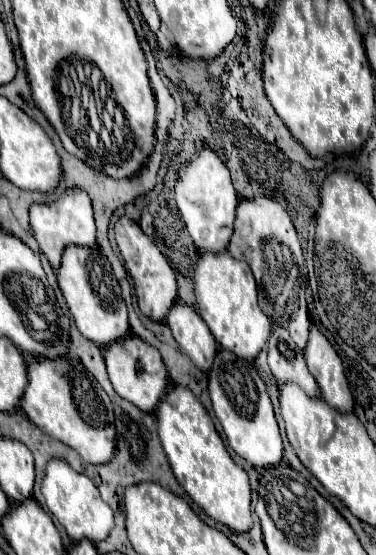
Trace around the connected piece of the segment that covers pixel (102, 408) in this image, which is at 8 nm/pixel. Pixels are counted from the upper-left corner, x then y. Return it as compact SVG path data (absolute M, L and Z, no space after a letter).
M58 357L56 361L30 361L28 379L24 401L20 401L20 407L28 419L32 419L52 439L58 439L78 451L86 463L108 463L116 449L116 427L112 401L96 377L92 377L82 365L72 365L68 359Z

